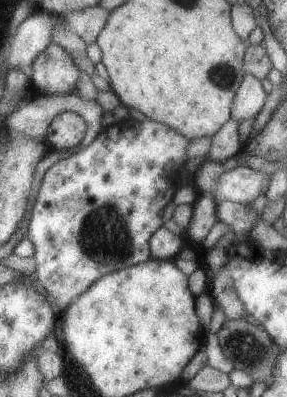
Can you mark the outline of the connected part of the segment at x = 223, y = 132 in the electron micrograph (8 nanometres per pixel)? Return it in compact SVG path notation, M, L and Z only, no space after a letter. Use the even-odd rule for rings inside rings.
M229 118L211 137L211 144L206 156L208 161L224 161L236 157L244 147L238 138L238 122Z

